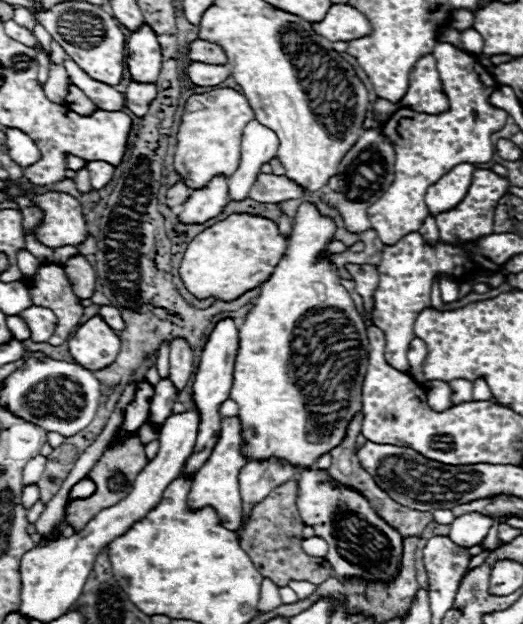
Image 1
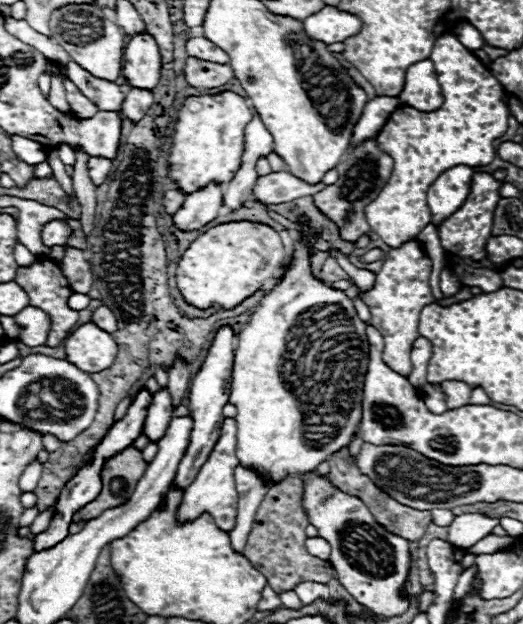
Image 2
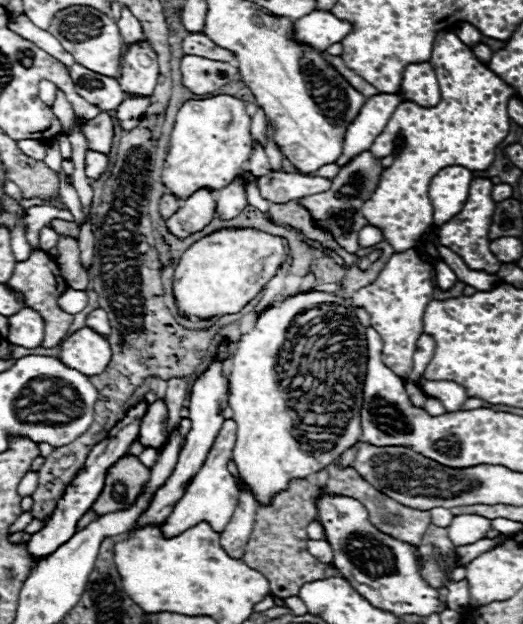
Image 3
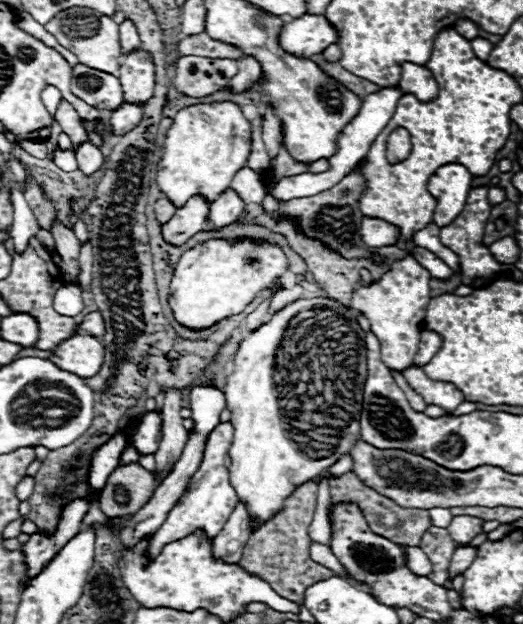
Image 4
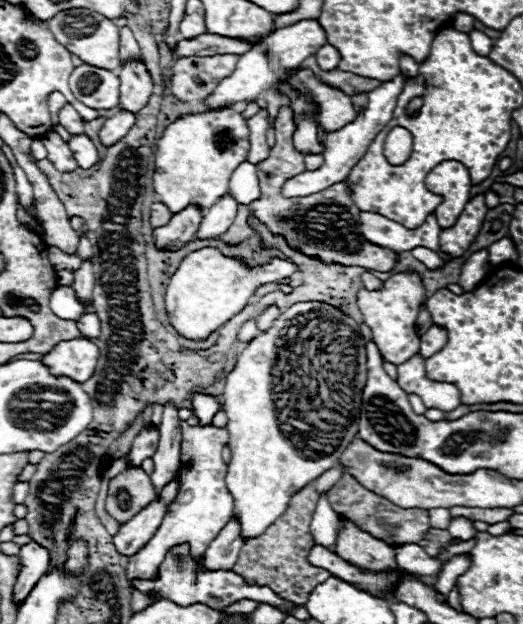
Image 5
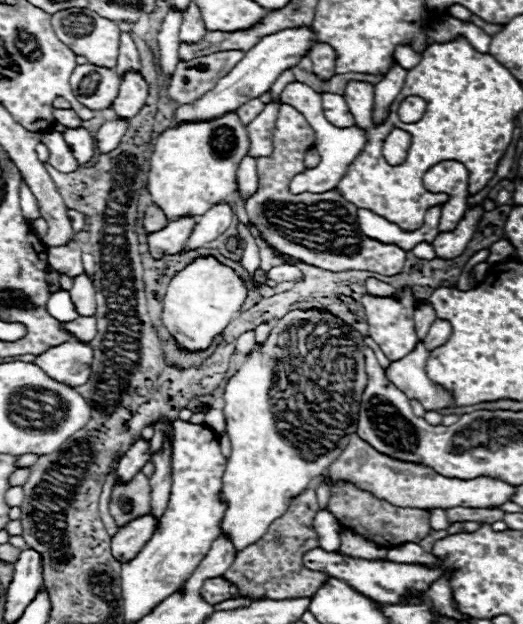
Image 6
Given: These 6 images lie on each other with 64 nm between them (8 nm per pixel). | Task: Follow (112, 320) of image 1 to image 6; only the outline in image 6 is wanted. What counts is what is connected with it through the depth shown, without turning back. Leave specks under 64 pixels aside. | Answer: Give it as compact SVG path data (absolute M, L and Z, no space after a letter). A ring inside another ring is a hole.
M80 316L72 322L66 322L66 328L82 342L90 342L96 336L96 318L94 316Z

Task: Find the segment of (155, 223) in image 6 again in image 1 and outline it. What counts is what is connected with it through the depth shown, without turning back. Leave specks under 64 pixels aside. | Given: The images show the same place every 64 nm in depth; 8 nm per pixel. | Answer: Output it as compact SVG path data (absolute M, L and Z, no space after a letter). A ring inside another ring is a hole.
M180 180L176 186L172 186L172 188L168 190L168 194L166 194L166 204L168 204L170 208L180 206L180 204L186 202L186 198L188 198L190 194L192 194L192 190L188 190L188 186Z

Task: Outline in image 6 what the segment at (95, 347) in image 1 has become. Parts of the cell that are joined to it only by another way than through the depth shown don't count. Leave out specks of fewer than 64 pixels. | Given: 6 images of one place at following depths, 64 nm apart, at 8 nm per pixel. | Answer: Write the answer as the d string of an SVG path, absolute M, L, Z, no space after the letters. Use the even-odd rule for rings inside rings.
M70 340L52 346L44 354L40 354L34 364L38 364L56 382L64 382L68 386L82 386L90 378L92 360L94 350L86 342Z

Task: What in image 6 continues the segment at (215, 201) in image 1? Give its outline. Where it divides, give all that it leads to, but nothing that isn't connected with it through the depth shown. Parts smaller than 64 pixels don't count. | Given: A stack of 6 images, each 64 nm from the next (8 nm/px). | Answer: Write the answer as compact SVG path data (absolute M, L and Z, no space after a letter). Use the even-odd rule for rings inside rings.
M184 216L170 220L168 226L164 226L158 232L148 234L148 246L154 258L160 258L162 254L176 254L184 248L184 242L188 242L192 230L196 226L194 216Z

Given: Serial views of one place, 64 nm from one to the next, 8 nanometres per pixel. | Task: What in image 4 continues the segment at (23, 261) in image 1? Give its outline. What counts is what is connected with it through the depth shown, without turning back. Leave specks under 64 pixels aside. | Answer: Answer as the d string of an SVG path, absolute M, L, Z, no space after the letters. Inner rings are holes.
M18 188L10 190L10 200L14 206L14 222L12 222L10 236L14 240L14 250L22 254L28 248L28 240L40 230L40 226Z

